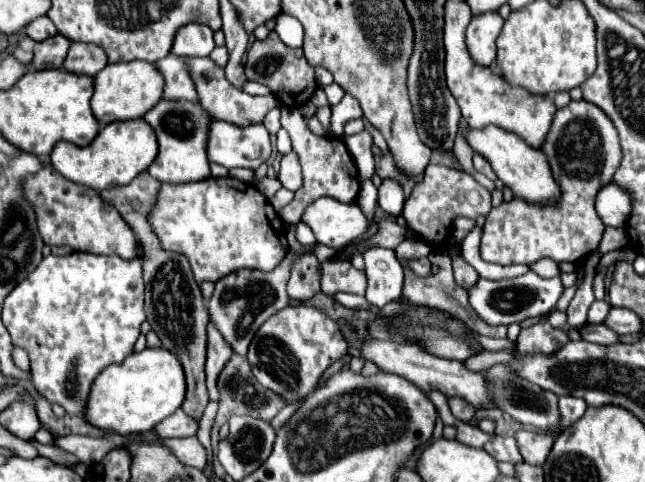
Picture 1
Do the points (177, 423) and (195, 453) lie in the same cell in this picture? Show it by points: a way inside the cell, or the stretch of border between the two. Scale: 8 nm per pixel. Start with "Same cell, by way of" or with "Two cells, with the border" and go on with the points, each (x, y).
Two cells, with the border (163, 439), (187, 438), (196, 435)

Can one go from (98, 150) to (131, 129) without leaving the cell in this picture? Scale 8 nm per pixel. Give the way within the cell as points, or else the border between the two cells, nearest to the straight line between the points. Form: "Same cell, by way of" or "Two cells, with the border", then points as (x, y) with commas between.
Same cell, by way of (100, 152)

